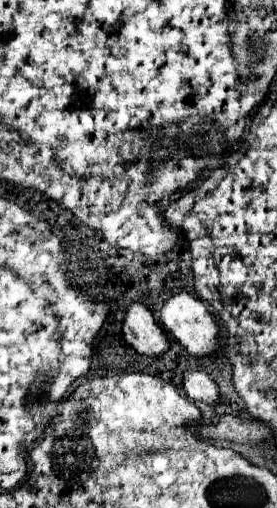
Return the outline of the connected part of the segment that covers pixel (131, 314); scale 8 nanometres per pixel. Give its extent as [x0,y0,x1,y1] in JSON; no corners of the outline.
[122,301,168,357]

